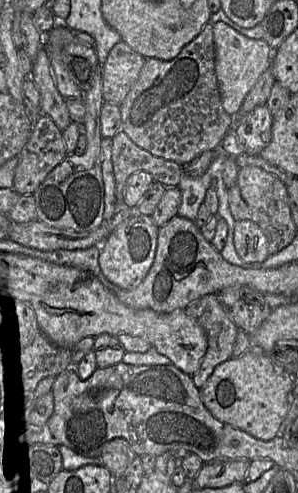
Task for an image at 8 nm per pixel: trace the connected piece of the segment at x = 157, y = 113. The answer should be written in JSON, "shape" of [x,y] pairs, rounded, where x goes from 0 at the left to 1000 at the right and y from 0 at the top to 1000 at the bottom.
{"shape":[[[705,47],[567,124],[490,118],[466,156],[403,213],[409,266],[470,300],[611,337],[688,306],[718,304],[772,266],[779,235],[752,223],[721,148],[721,93]]]}

